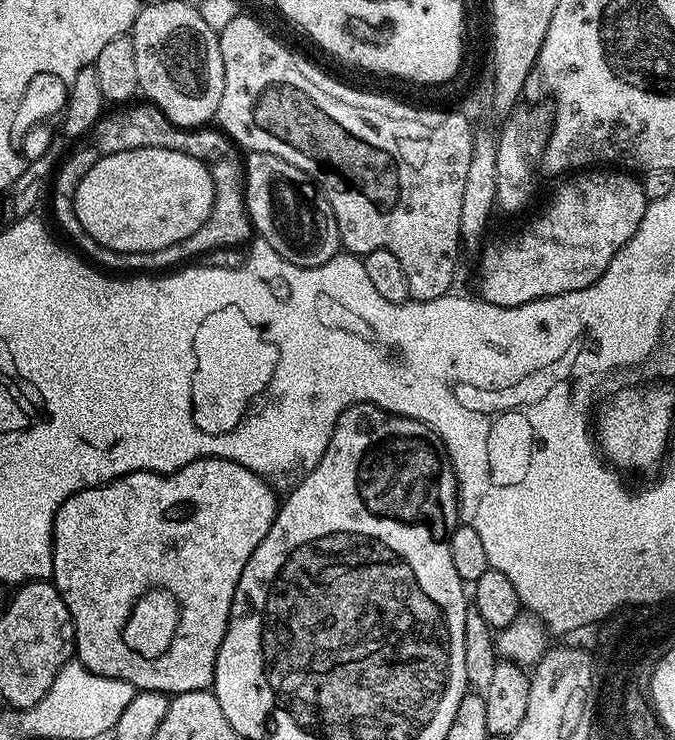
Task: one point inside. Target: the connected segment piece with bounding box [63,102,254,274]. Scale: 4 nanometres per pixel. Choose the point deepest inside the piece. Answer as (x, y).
(229, 225)

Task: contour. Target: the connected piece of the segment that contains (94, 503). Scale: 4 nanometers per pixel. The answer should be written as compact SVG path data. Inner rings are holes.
M211 456L190 462L177 472L131 472L112 480L109 484L100 484L97 488L87 488L75 492L57 510L52 523L52 578L58 594L62 594L62 602L66 602L66 610L72 619L76 631L75 659L84 664L90 671L111 680L130 682L141 692L162 692L175 694L208 690L212 687L218 650L224 641L228 629L228 619L232 609L232 599L238 586L238 578L242 578L242 570L246 570L246 562L250 562L250 554L266 538L270 526L276 517L278 496L271 488L269 481L256 472L238 462L230 462L226 458Z

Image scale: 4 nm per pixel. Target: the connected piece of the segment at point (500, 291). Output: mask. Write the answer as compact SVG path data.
M600 166L595 170L581 171L568 179L565 179L565 184L549 198L548 205L533 218L532 224L526 225L521 232L510 233L505 240L488 240L483 245L484 253L480 256L479 295L486 303L518 307L547 296L582 290L603 274L610 266L611 259L626 246L638 230L650 202L644 193L643 183L631 171Z

